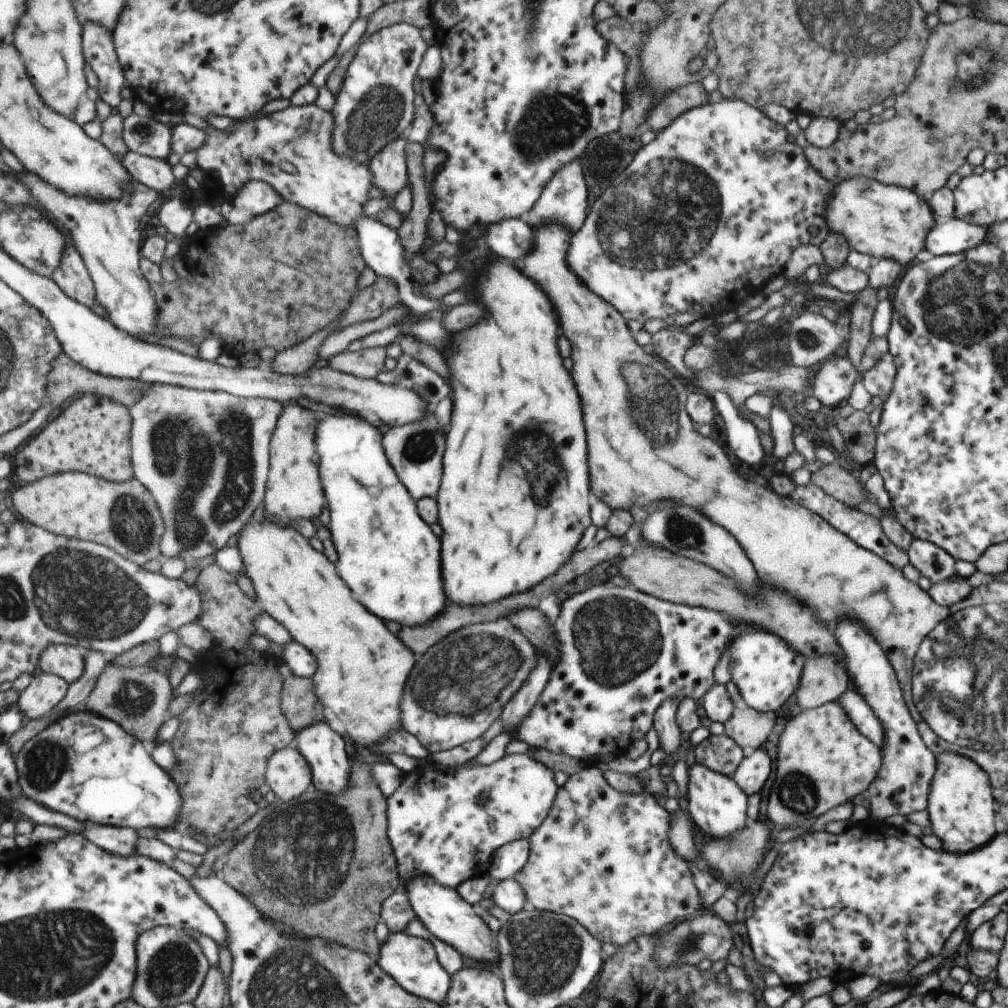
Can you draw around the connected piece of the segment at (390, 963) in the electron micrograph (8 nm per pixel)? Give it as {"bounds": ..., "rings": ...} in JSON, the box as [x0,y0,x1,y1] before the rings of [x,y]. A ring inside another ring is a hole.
{"bounds":[376,932,450,1005],"rings":[[[403,932],[390,933],[382,944],[376,964],[384,970],[404,992],[441,1005],[450,988],[450,976],[437,963],[431,944],[426,939],[406,936]]]}

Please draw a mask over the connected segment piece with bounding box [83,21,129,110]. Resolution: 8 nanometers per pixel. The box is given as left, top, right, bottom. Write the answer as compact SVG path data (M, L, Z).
M88 21L84 24L84 56L98 77L98 93L100 98L112 106L112 110L123 102L122 91L129 86L125 78L114 44L114 32L98 23Z

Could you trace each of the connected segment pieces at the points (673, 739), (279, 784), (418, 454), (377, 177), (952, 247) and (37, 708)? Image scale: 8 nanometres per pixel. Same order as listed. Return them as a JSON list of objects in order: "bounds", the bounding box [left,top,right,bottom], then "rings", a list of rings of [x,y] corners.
[{"bounds":[653,698,682,757],"rings":[[[669,698],[669,700],[660,704],[660,708],[655,714],[653,729],[658,736],[658,748],[663,750],[665,757],[675,752],[682,742],[680,739],[681,732],[675,724],[675,713],[679,702],[680,700]]]},{"bounds":[266,748,313,802],"rings":[[[298,748],[281,749],[269,762],[266,782],[277,799],[288,802],[313,787],[312,769]]]},{"bounds":[381,410,445,500],"rings":[[[428,410],[423,414],[421,420],[404,424],[401,426],[389,427],[387,432],[383,434],[381,440],[381,448],[385,452],[385,458],[389,462],[389,466],[393,468],[395,476],[407,490],[409,496],[413,496],[415,500],[435,498],[437,486],[439,486],[439,478],[441,478],[441,460],[443,460],[445,432],[441,430],[441,426],[437,424],[432,410]]]},{"bounds":[368,137,407,199],"rings":[[[399,137],[381,148],[368,162],[369,172],[372,172],[372,185],[381,190],[384,199],[393,198],[407,184],[405,174],[405,143],[406,138]]]},{"bounds":[924,217,987,257],"rings":[[[956,217],[935,224],[924,239],[924,250],[933,257],[968,251],[977,247],[987,235],[985,228],[965,223]]]},{"bounds":[18,673,70,720],"rings":[[[53,673],[35,676],[29,686],[20,693],[18,710],[29,720],[50,715],[57,704],[68,695],[70,684]]]}]

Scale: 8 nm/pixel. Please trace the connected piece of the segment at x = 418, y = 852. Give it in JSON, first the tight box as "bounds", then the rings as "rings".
{"bounds":[388,753,557,889],"rings":[[[526,753],[504,754],[488,766],[467,762],[455,772],[427,762],[405,774],[402,784],[388,799],[388,840],[401,882],[425,873],[441,885],[456,889],[465,880],[485,874],[495,853],[505,844],[527,839],[543,822],[555,800],[557,786],[551,769],[547,770],[547,766],[535,762]]]}

